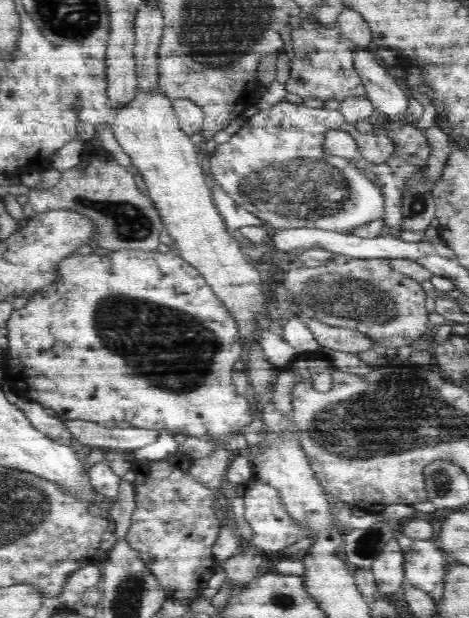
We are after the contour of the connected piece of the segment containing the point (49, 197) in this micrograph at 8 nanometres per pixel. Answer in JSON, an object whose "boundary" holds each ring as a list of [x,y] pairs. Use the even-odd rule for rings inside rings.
{"boundary":[[[97,154],[83,157],[83,161],[71,170],[65,170],[62,173],[62,179],[46,191],[31,189],[26,194],[29,198],[28,203],[23,206],[25,218],[35,216],[37,213],[47,212],[47,210],[69,209],[81,213],[95,223],[95,243],[94,245],[108,248],[108,250],[121,249],[144,249],[157,250],[160,242],[163,240],[161,232],[165,230],[165,225],[157,212],[156,206],[151,198],[143,195],[135,185],[135,178],[130,169],[123,168],[110,155]]]}

